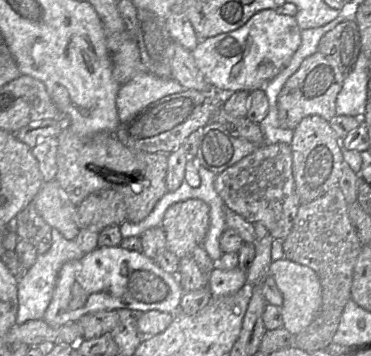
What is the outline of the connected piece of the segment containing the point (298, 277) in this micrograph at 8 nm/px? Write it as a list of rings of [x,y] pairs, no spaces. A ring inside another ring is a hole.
[[[277,257],[271,261],[268,274],[273,277],[283,296],[284,327],[293,335],[301,333],[311,324],[321,307],[321,284],[318,275],[308,266],[284,257]]]

